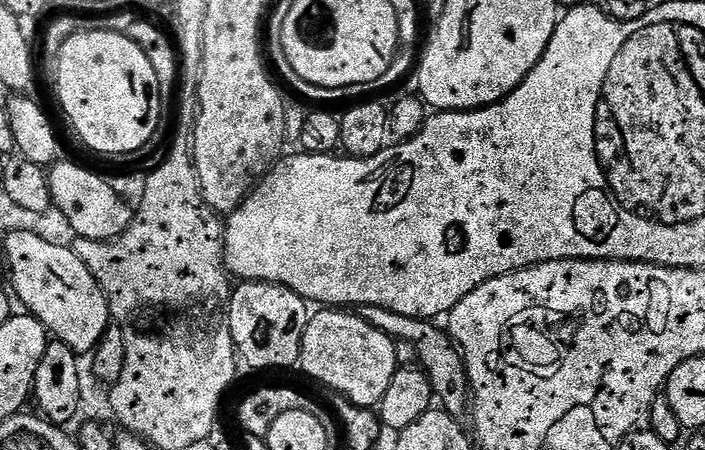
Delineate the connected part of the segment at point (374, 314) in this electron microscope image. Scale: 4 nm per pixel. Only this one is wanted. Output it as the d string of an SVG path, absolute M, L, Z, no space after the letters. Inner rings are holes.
M358 306L357 315L370 322L376 329L382 330L394 340L410 342L416 348L417 359L423 366L432 384L433 395L442 402L441 407L454 417L459 417L467 409L470 398L468 386L468 373L465 370L464 359L459 349L445 330L436 327L433 321L407 318L405 315L396 314L394 311L384 310L376 306Z

